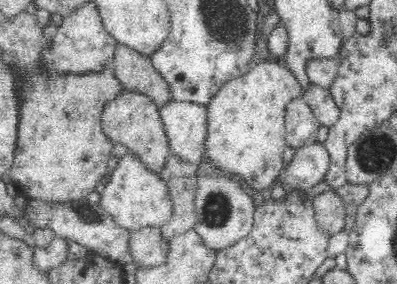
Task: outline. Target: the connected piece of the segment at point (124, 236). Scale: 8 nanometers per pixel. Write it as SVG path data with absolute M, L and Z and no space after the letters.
M91 195L91 199L82 199L78 202L57 204L47 207L37 201L29 201L26 222L33 223L34 227L50 226L56 236L76 241L84 245L87 251L123 265L135 263L131 255L130 238L131 230L119 226L113 216L100 204L100 195Z

